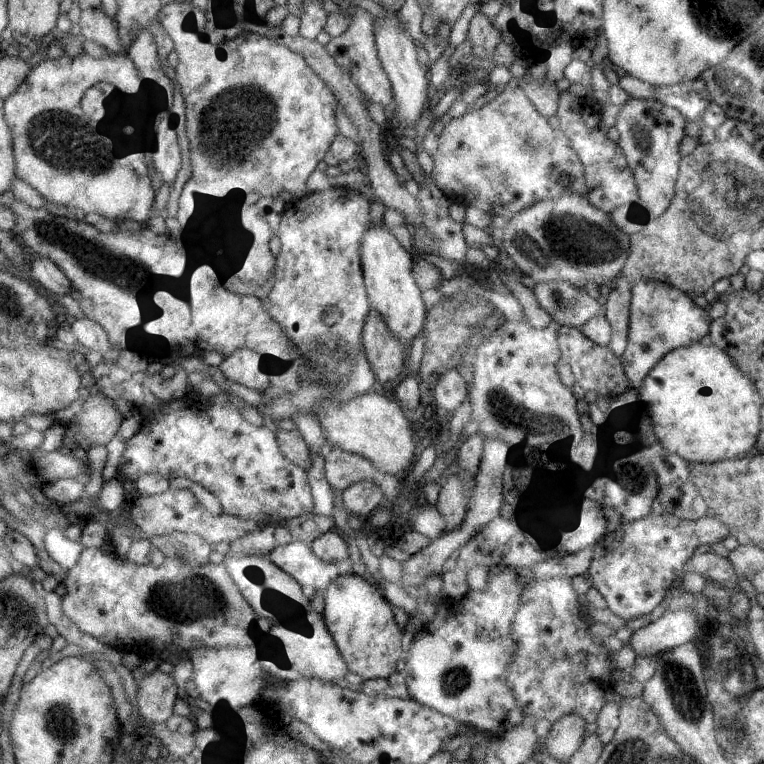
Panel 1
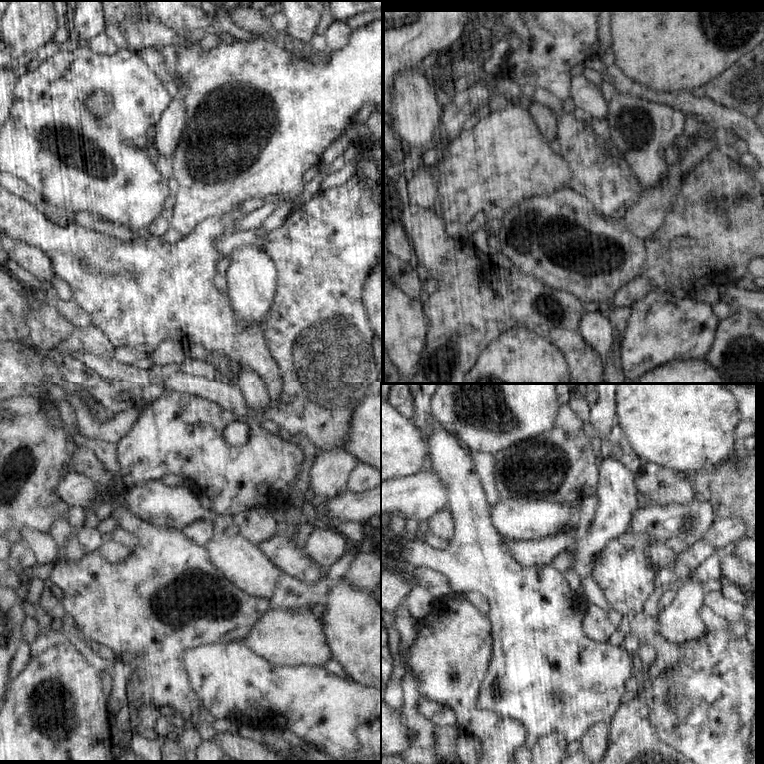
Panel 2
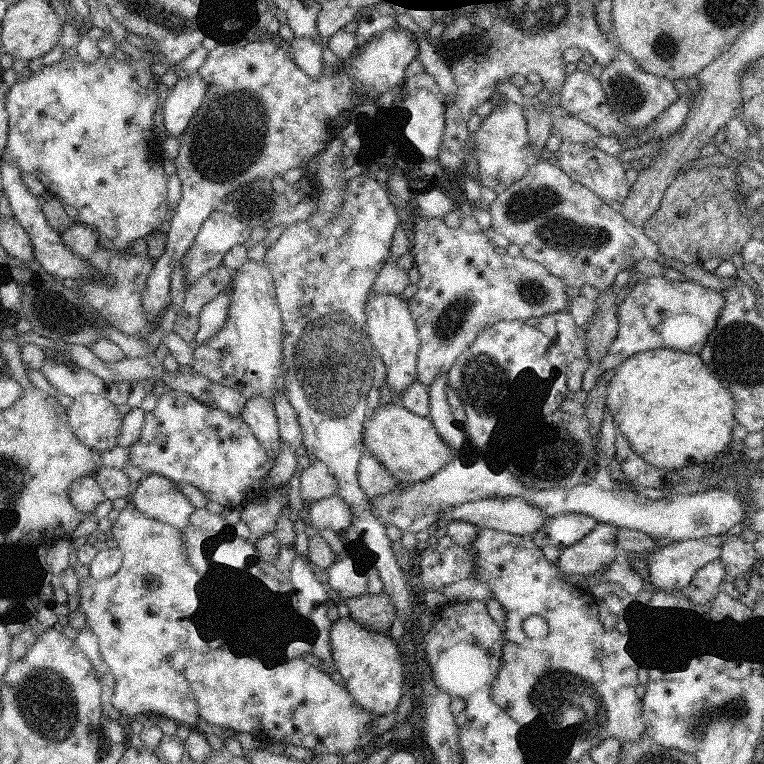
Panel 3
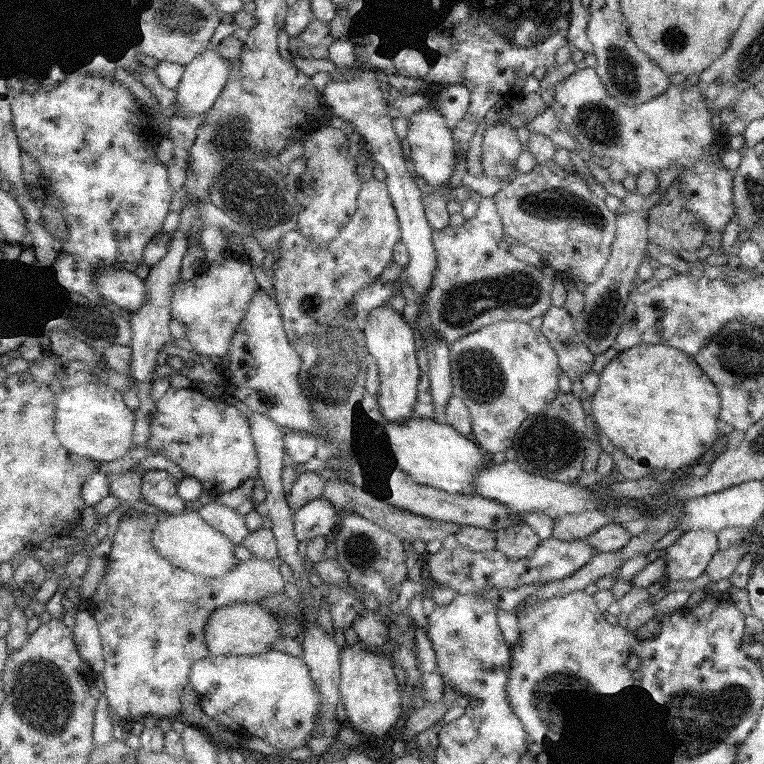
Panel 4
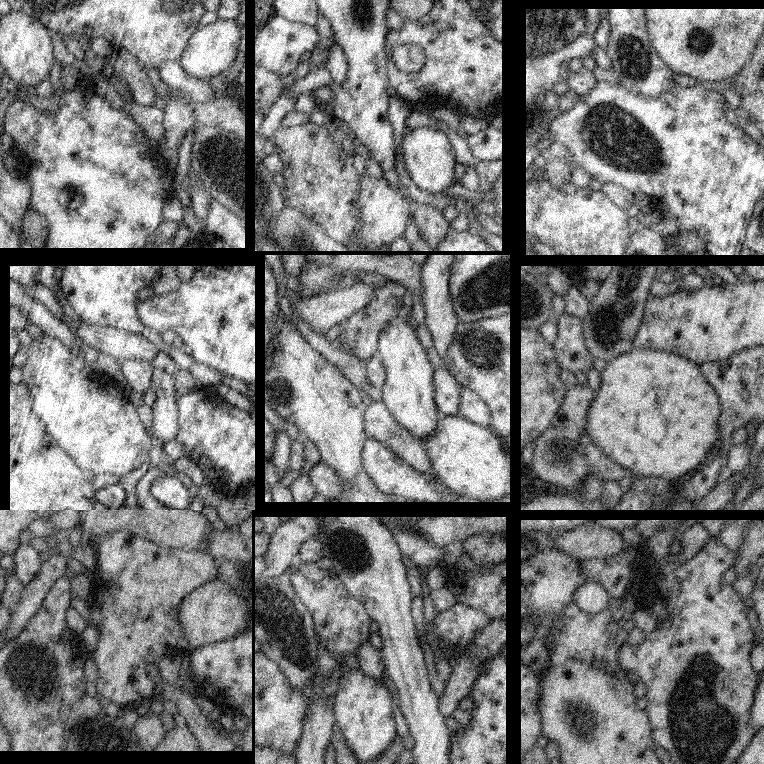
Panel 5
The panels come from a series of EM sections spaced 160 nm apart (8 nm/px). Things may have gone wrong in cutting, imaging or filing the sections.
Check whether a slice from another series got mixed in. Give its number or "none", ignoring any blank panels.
none

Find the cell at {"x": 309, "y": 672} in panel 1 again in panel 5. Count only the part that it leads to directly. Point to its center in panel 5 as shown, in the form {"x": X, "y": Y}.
{"x": 213, "y": 613}

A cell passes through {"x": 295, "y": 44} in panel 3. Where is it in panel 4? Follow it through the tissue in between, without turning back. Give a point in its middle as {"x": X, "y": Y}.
{"x": 360, "y": 101}

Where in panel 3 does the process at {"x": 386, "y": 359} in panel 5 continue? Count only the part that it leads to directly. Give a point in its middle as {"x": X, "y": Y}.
{"x": 389, "y": 324}

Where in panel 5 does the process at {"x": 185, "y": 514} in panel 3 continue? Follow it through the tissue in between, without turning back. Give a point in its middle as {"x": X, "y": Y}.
{"x": 167, "y": 489}

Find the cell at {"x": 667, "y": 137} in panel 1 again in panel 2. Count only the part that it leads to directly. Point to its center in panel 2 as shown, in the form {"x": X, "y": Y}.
{"x": 641, "y": 130}

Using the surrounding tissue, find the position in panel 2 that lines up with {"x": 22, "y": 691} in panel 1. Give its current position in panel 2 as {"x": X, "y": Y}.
{"x": 20, "y": 687}

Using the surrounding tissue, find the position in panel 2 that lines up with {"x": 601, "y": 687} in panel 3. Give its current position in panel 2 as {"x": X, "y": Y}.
{"x": 592, "y": 690}

